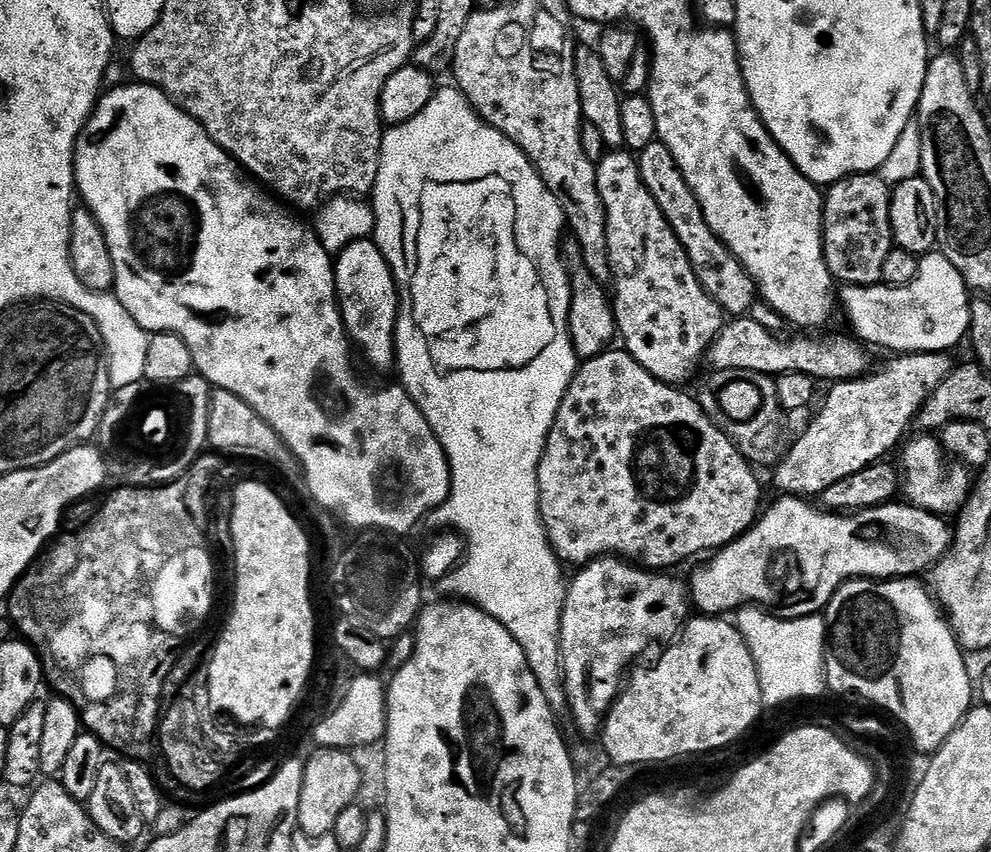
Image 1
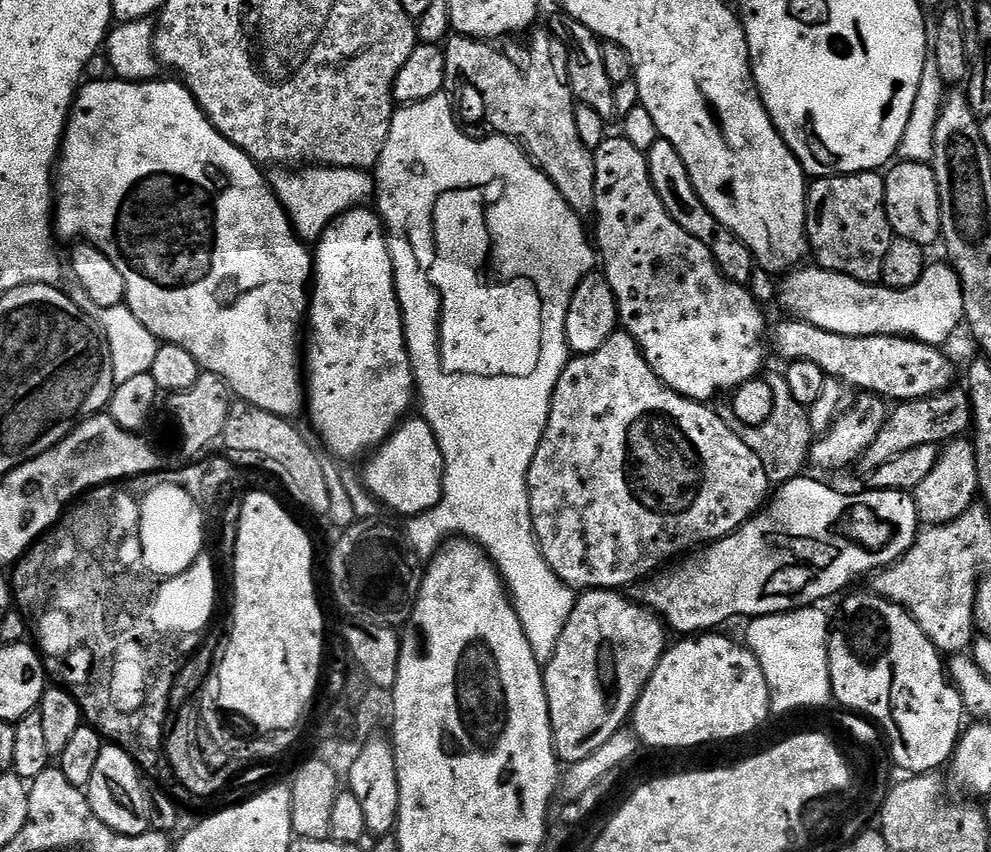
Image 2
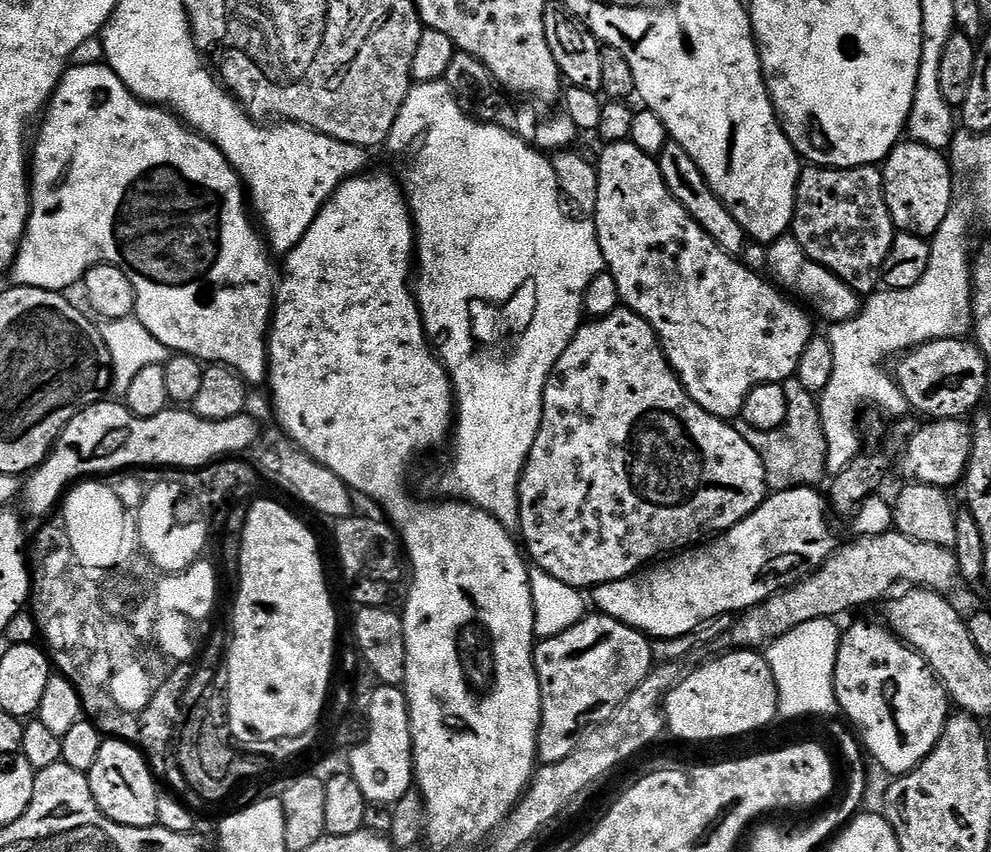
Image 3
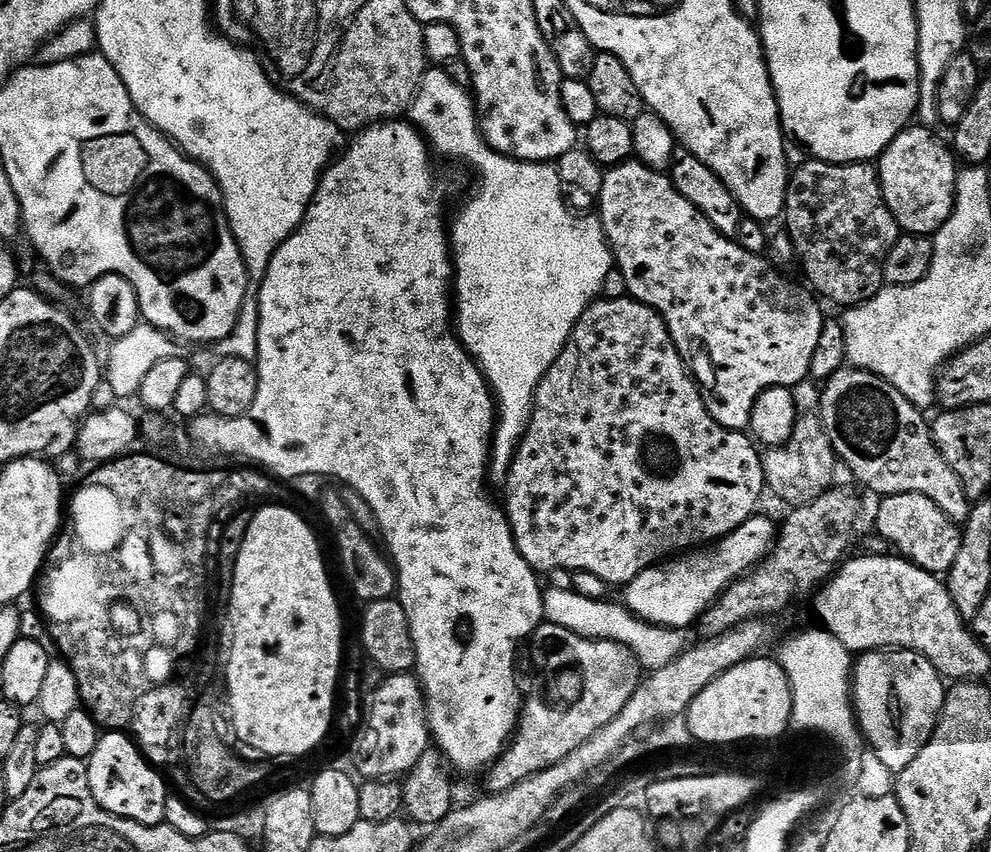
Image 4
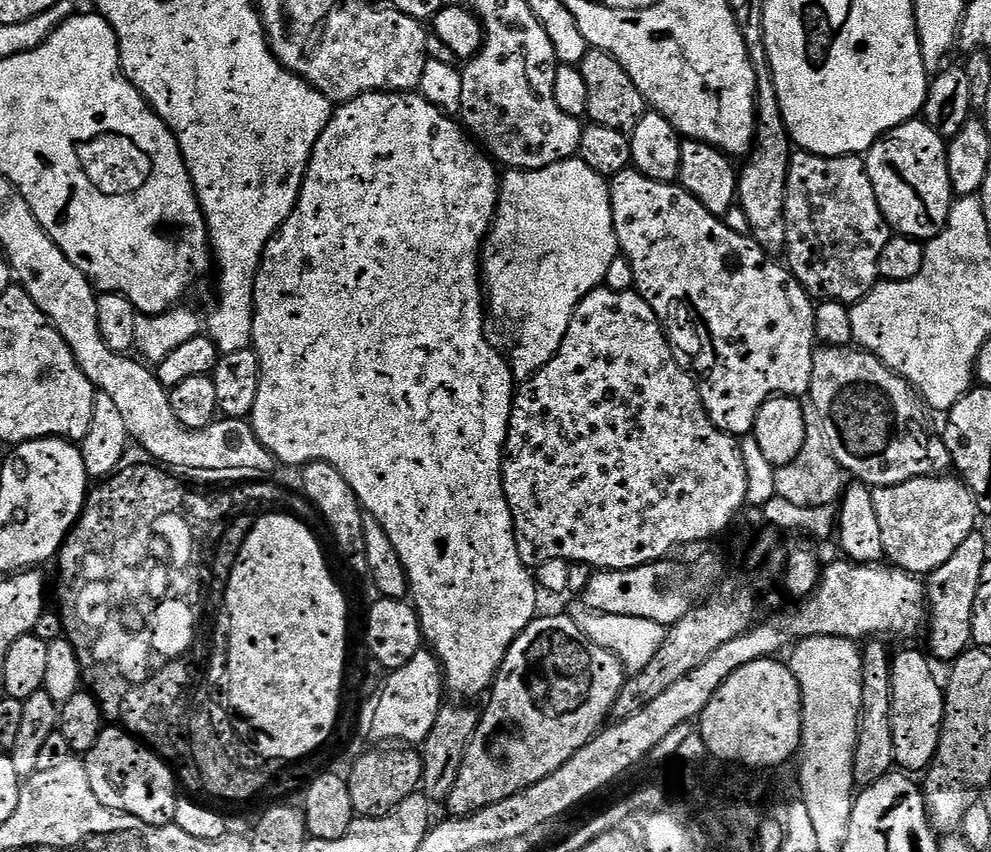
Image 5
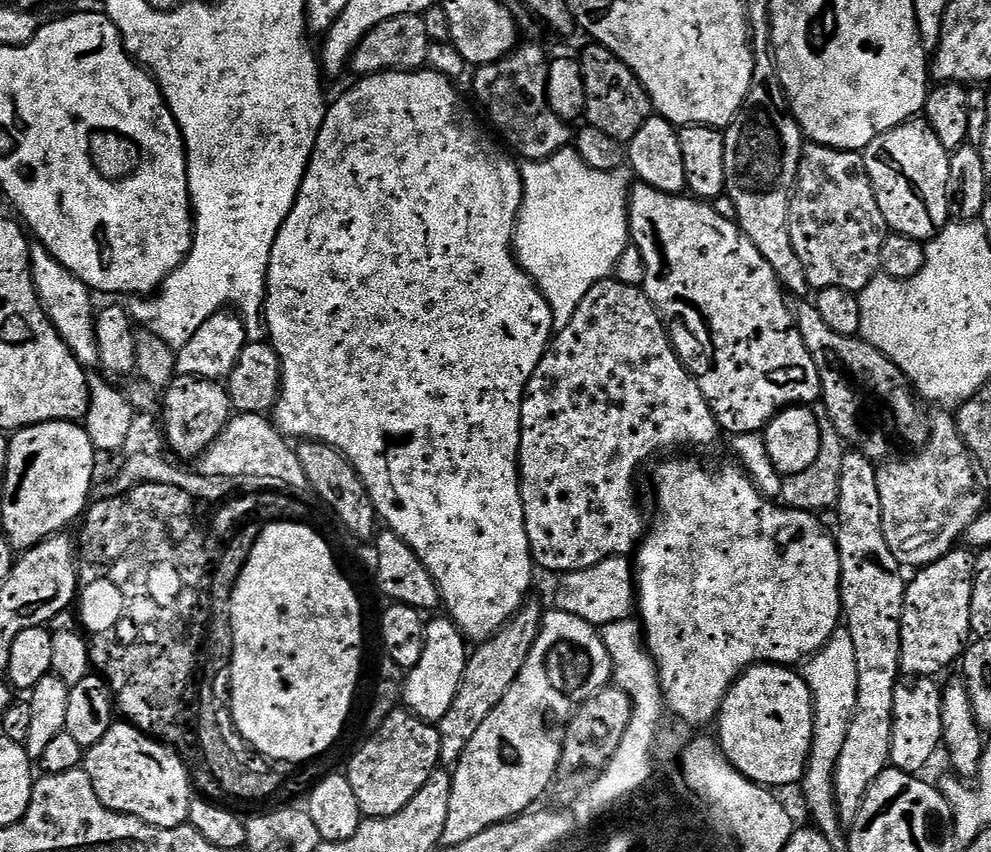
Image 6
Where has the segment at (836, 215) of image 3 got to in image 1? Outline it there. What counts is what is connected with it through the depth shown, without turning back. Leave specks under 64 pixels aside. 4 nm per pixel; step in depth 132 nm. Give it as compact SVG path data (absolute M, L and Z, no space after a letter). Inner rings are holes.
M878 174L848 176L831 185L823 197L824 257L833 281L858 288L879 285L886 254L890 254L894 247L890 222L890 186Z

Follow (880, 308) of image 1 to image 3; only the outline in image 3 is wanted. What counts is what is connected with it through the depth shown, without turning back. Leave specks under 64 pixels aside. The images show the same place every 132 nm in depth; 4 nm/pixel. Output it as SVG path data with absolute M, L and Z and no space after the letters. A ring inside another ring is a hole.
M789 234L778 237L774 243L767 245L767 252L767 275L773 281L778 282L779 287L789 297L803 302L817 317L820 315L822 319L828 320L829 325L841 324L844 320L854 318L860 311L862 300L856 291L850 286L846 286L846 282L842 282L842 278L838 278L821 264L811 260L802 250L802 246L796 241L795 236Z

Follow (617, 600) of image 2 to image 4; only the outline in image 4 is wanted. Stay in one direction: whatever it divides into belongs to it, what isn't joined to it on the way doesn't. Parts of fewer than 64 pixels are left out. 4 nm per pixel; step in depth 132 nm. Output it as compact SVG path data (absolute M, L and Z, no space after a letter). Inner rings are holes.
M544 622L532 633L531 644L532 689L523 697L510 743L487 769L487 791L492 794L510 790L510 786L562 762L566 754L574 754L630 702L642 679L640 661L618 642L582 638Z

